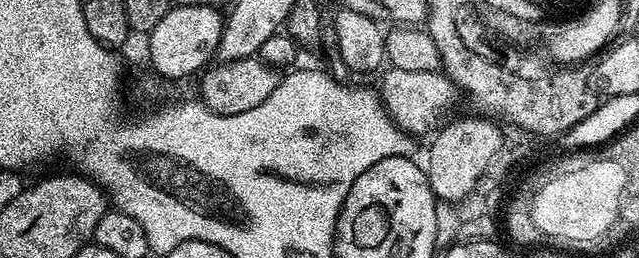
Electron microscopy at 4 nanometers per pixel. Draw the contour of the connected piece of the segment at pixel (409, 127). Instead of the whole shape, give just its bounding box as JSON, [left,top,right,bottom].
[377,66,457,138]

